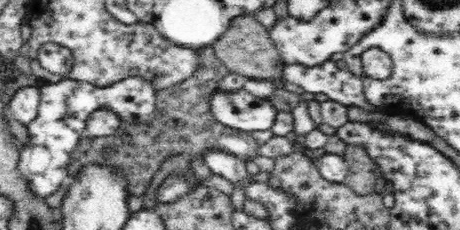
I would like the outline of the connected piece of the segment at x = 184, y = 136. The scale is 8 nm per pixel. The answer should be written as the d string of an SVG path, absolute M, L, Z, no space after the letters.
M212 47L201 49L202 53L195 51L199 55L199 62L194 74L174 86L155 90L153 119L145 122L124 121L110 136L80 138L68 165L69 175L74 177L74 173L78 173L78 170L86 165L86 161L123 161L126 169L130 169L130 193L136 196L148 192L150 185L155 185L154 175L161 171L167 162L177 157L186 157L189 163L198 159L206 165L208 153L222 151L245 163L258 161L258 157L262 157L258 141L245 131L224 127L223 123L214 117L210 109L210 99L217 89L217 83L230 71L215 56Z

